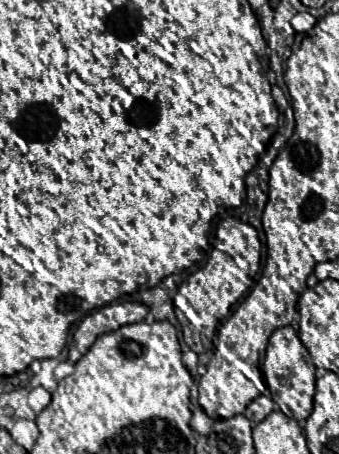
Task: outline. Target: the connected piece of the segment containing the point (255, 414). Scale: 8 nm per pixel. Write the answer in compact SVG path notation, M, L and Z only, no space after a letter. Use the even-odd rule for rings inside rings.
M259 396L259 398L255 398L255 400L247 406L245 416L247 416L249 422L255 426L255 424L263 422L273 410L275 410L275 402L273 402L271 398L267 398L267 396Z

